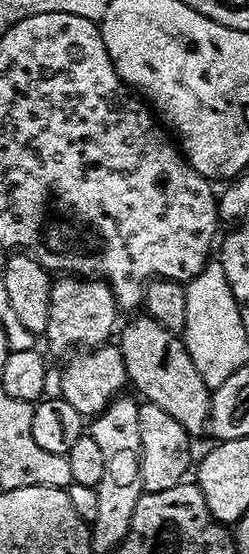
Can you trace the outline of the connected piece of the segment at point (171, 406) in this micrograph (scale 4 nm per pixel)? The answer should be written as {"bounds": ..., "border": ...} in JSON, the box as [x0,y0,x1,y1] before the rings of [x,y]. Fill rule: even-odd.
{"bounds":[118,313,212,437],"border":[[[140,313],[137,319],[130,320],[125,325],[124,332],[122,331],[123,327],[119,332],[121,335],[118,346],[122,353],[122,361],[126,361],[129,384],[133,388],[136,386],[144,394],[143,398],[147,402],[166,409],[166,413],[170,413],[170,417],[174,417],[174,421],[178,421],[178,425],[182,425],[182,429],[186,429],[189,435],[199,437],[200,434],[205,434],[212,405],[212,391],[210,384],[202,377],[202,373],[198,373],[190,353],[184,348],[183,338],[177,332],[163,327],[157,319],[153,319],[147,313]]]}

